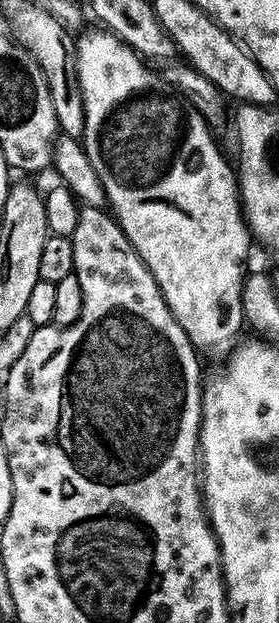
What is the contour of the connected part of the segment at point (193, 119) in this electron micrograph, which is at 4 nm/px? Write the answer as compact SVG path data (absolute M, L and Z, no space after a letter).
M105 30L97 31L83 31L78 37L83 36L79 38L78 44L76 40L76 47L72 52L74 69L78 75L78 85L84 102L84 126L80 137L82 150L88 154L88 162L92 162L92 169L95 170L96 177L100 180L100 186L103 187L106 195L109 211L117 220L118 225L121 226L122 233L128 238L131 248L146 263L146 269L152 274L154 281L157 282L168 310L172 310L172 314L184 330L184 334L188 334L188 338L194 343L195 349L199 353L222 351L225 353L235 347L236 340L233 340L233 336L241 328L244 328L242 281L248 272L248 269L246 269L246 255L250 252L250 240L252 242L252 233L243 219L242 203L239 200L235 171L232 169L231 163L229 161L227 163L222 158L222 152L218 149L217 142L214 141L215 133L189 101L170 87L157 71L154 73L149 68L151 65L138 53L133 52L119 36Z

